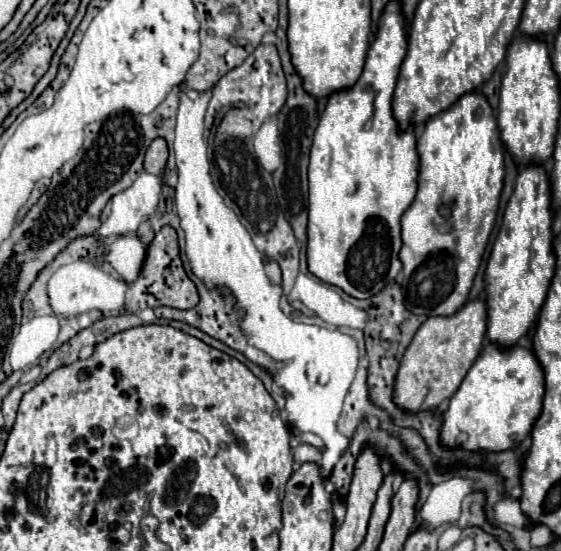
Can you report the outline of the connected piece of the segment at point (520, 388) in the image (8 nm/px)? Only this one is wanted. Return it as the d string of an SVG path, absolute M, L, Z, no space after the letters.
M487 344L459 390L451 396L449 408L443 414L439 442L445 448L505 452L521 444L541 412L543 400L543 370L531 350L515 346L501 350Z

